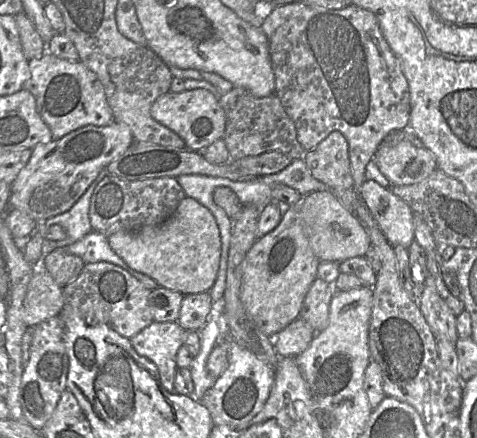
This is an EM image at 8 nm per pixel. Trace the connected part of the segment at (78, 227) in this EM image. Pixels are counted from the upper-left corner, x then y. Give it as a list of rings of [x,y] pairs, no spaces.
[[[103,169],[95,180],[90,184],[78,201],[66,212],[48,218],[44,221],[46,226],[60,225],[66,231],[66,238],[61,242],[68,246],[81,240],[93,231],[89,219],[89,206],[93,191],[109,173]]]

